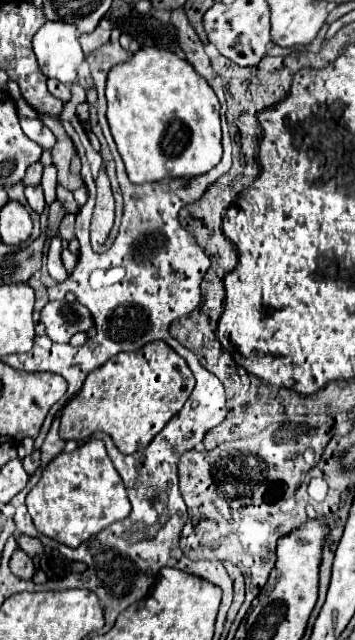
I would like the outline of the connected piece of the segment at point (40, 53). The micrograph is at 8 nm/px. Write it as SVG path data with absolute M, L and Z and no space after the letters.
M47 22L35 34L33 50L47 78L55 78L67 86L77 80L77 68L85 56L75 26L67 22Z

